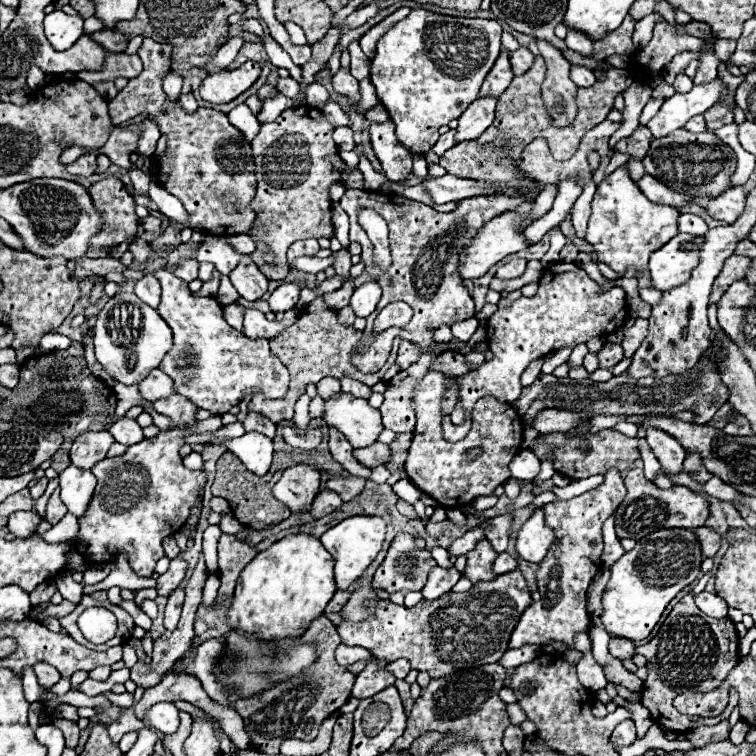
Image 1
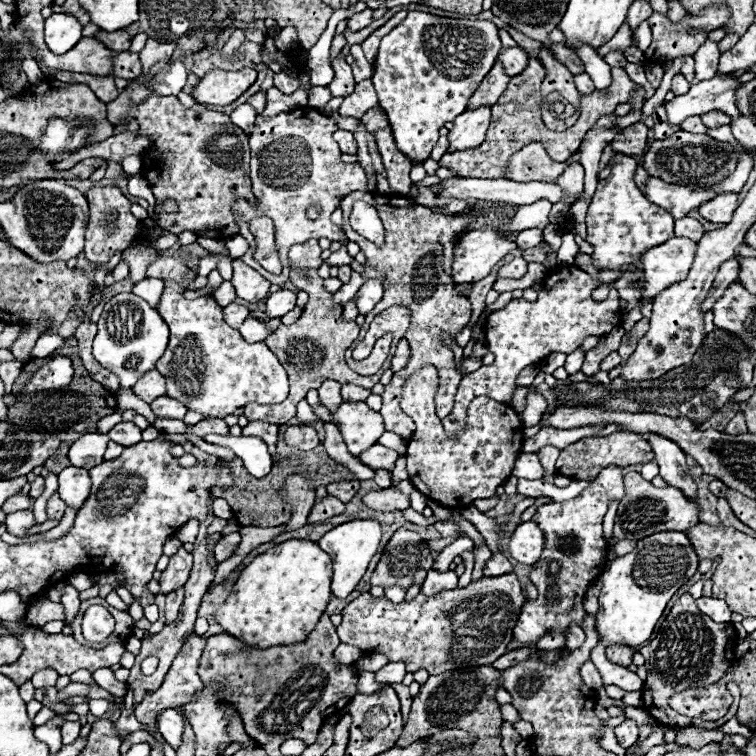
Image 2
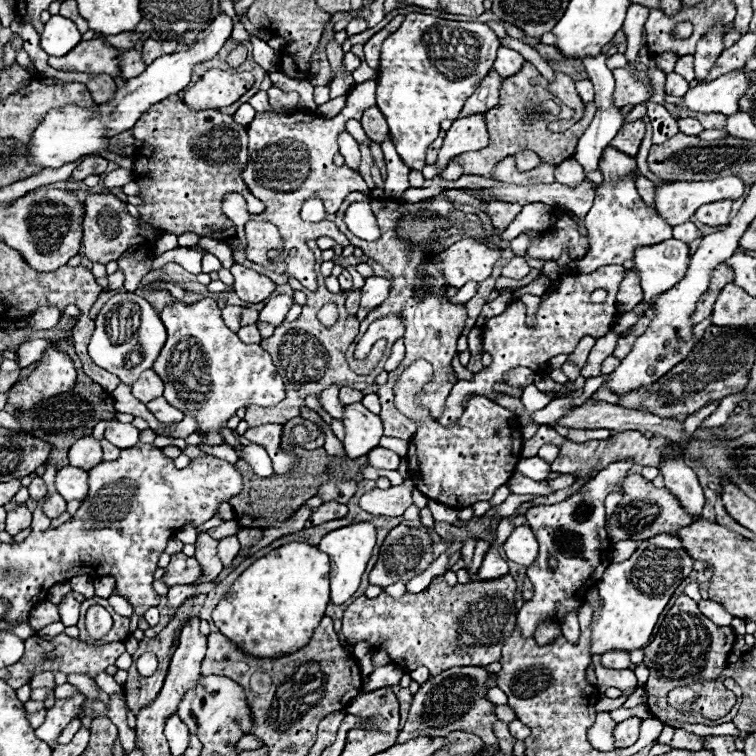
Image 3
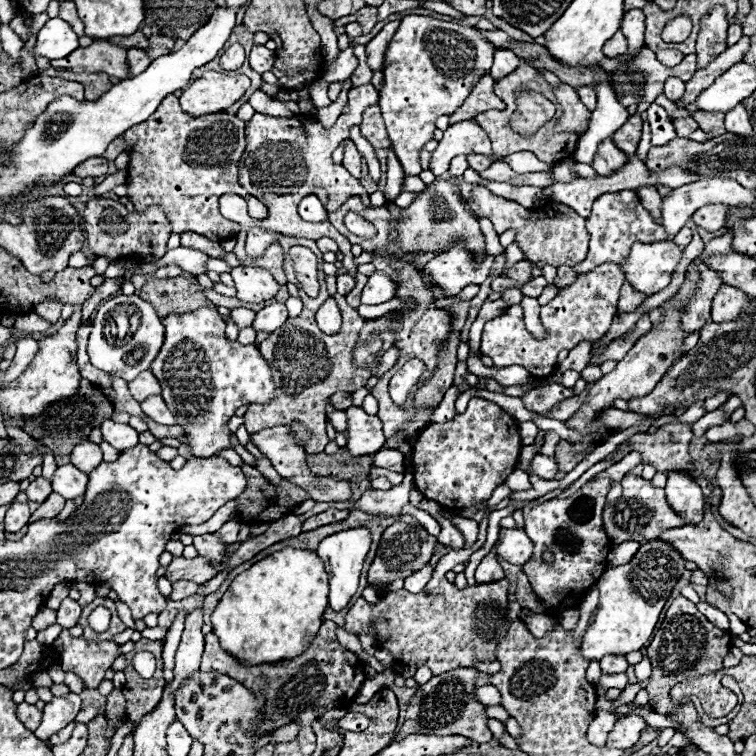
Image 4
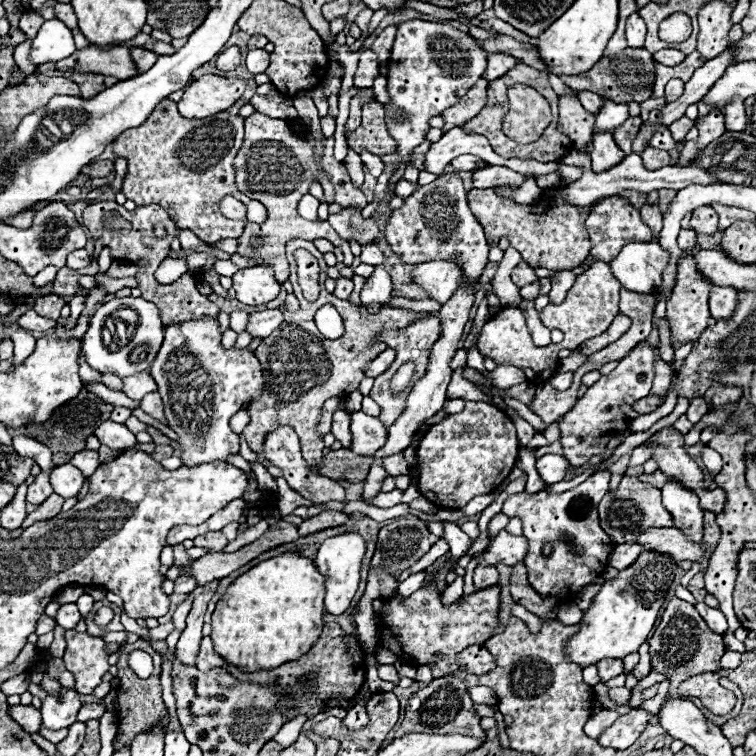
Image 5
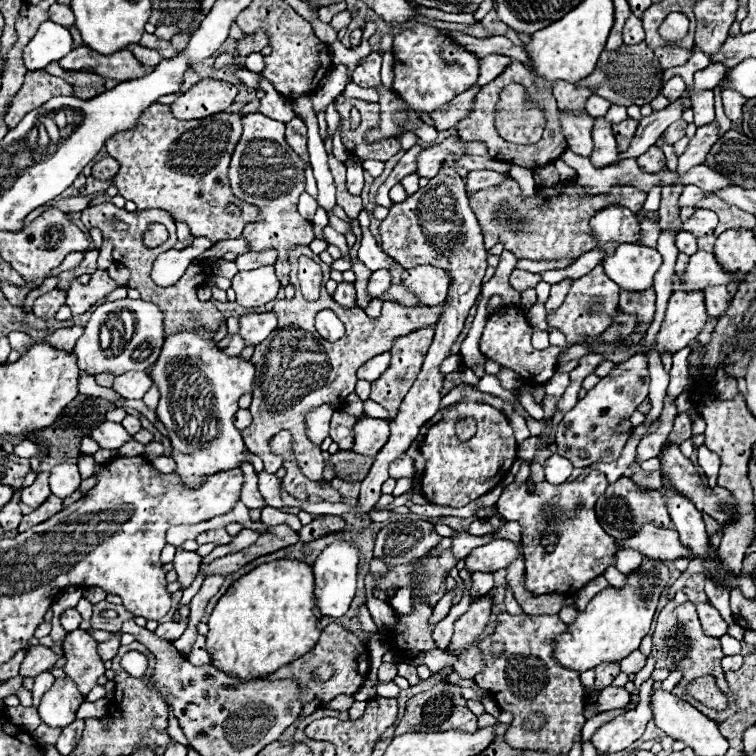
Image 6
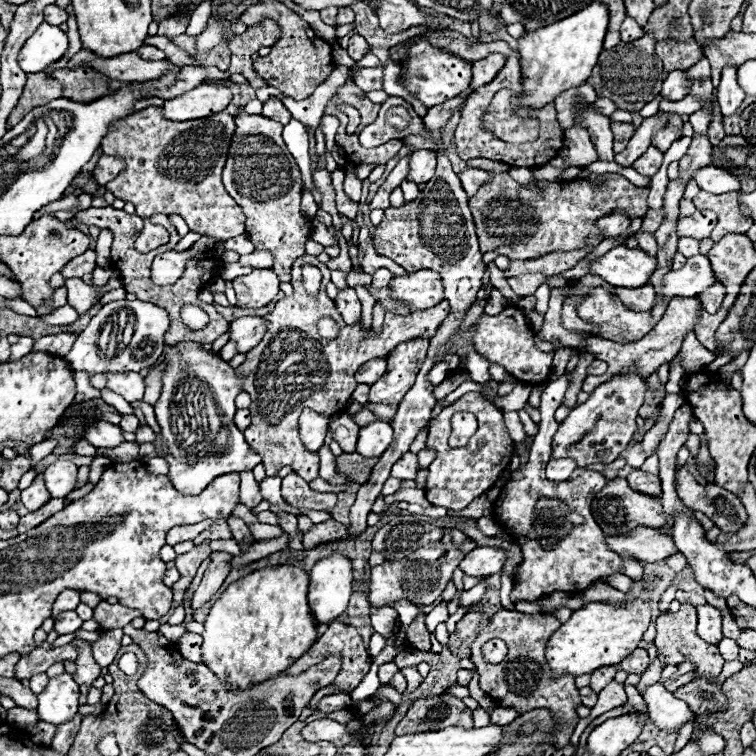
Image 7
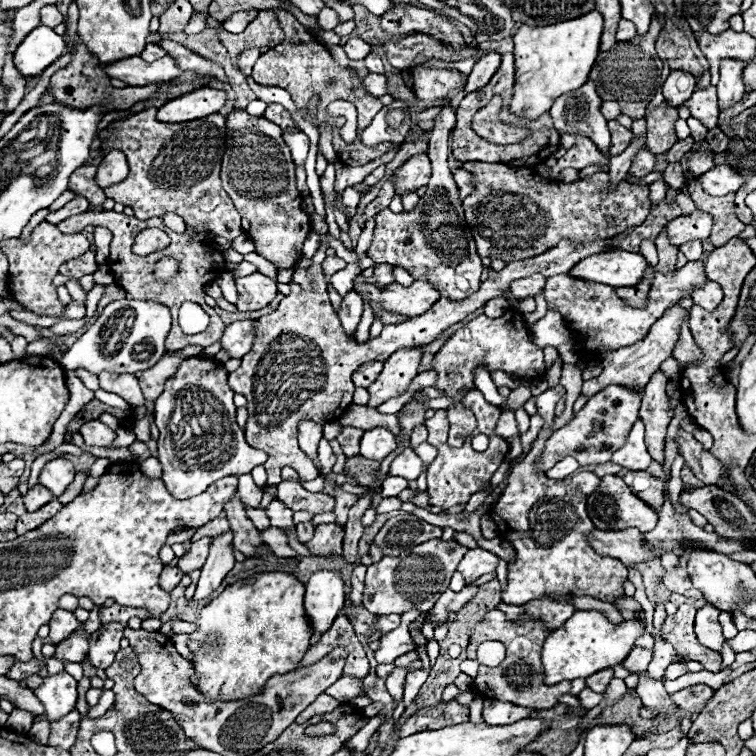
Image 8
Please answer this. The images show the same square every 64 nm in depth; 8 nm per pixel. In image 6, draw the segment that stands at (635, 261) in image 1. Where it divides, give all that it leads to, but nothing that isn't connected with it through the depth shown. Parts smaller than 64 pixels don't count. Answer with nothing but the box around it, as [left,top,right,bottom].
[590,118,640,254]

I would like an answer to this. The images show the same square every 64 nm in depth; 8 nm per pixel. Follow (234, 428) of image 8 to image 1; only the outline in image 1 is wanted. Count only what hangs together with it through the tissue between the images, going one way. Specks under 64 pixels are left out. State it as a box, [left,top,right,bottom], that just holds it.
[154,270,290,416]

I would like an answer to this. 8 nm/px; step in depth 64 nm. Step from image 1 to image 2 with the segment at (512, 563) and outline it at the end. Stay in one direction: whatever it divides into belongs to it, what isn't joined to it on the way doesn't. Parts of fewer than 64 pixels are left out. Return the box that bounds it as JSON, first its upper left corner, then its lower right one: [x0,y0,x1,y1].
[484,552,512,578]

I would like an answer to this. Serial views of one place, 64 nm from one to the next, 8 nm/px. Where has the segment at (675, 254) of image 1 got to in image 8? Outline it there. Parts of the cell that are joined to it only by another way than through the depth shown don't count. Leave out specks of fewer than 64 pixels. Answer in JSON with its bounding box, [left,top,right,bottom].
[568,250,646,288]

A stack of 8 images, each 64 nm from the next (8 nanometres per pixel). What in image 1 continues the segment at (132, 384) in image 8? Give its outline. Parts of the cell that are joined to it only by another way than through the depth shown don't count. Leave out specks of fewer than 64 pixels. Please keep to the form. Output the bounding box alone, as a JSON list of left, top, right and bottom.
[138,370,174,402]

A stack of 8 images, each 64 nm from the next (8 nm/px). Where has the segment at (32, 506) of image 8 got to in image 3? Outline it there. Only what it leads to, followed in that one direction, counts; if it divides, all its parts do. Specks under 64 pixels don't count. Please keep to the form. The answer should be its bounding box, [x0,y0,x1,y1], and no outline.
[28,476,48,500]

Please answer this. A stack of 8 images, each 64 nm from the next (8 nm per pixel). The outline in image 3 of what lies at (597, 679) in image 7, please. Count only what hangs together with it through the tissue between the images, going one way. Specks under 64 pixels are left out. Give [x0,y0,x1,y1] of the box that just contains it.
[600,650,630,670]

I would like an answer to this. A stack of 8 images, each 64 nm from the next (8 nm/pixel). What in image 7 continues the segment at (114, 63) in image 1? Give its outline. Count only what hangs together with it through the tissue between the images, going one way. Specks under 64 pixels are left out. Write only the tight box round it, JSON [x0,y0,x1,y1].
[136,46,164,60]

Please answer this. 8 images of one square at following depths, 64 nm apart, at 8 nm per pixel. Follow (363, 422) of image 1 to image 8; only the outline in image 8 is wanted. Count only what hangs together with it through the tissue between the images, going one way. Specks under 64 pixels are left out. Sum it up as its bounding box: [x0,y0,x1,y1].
[360,428,396,460]

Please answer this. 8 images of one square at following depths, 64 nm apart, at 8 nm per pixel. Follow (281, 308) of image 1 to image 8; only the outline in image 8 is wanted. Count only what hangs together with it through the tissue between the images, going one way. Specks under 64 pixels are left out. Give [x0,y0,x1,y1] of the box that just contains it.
[220,320,254,358]

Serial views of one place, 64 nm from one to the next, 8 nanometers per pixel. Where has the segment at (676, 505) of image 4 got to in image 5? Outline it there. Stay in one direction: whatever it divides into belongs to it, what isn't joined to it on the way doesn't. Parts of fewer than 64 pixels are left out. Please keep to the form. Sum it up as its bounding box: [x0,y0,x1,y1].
[662,482,702,540]

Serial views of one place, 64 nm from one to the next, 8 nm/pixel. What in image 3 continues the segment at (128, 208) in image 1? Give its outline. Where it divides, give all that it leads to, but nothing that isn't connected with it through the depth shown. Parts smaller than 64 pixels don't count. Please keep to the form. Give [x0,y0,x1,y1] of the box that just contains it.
[84,194,144,264]

